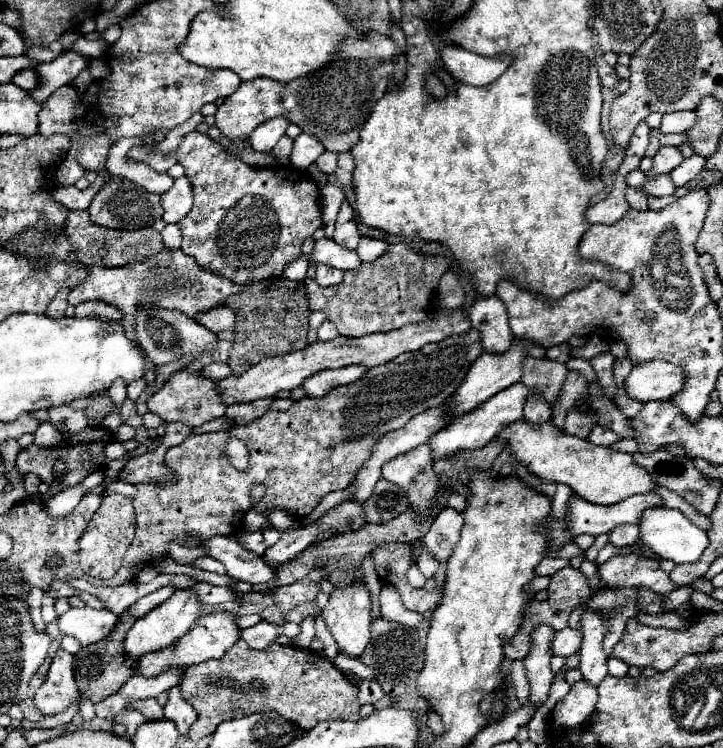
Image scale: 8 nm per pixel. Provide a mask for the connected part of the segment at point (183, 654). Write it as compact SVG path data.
M219 611L219 613L211 613L201 617L181 639L177 639L173 645L155 651L155 653L147 653L137 661L137 675L159 675L163 669L169 667L177 667L177 669L187 669L189 665L197 665L209 659L219 659L233 643L239 641L239 627L235 623L235 615L229 615L227 611Z

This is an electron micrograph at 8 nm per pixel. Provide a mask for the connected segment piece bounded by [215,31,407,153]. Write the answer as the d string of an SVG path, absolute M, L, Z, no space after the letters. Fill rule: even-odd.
M371 31L361 39L349 37L349 39L343 41L339 59L335 63L331 63L329 67L317 71L317 73L311 73L311 75L301 77L301 79L295 79L291 83L277 83L273 79L243 81L239 85L239 89L229 99L225 99L223 105L219 107L219 111L215 115L215 119L217 119L215 127L229 139L239 139L239 137L247 139L251 135L251 131L261 121L267 121L271 117L281 117L283 115L291 123L299 125L305 133L315 135L323 143L323 147L327 151L333 151L333 153L351 151L359 143L359 131L361 131L363 123L369 119L375 103L389 91L391 85L403 83L407 63L401 63L401 61L403 61L403 57L401 57L399 47L387 35L379 35L379 33Z

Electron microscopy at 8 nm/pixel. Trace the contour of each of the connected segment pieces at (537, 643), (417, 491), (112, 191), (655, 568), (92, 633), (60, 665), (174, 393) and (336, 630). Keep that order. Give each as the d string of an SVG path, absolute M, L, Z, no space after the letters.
M539 625L533 631L533 649L525 659L525 673L531 683L531 699L541 707L551 691L551 683L555 673L551 671L551 643L553 643L555 631L547 625Z
M429 443L419 445L419 447L411 449L409 453L399 455L397 459L391 459L389 463L385 463L383 465L383 477L407 491L409 503L411 503L411 507L417 509L421 519L435 519L437 517L437 513L439 513L437 493L439 493L441 485L439 485L439 477L433 471L433 455L429 451Z
M113 177L93 197L93 201L89 205L89 215L91 215L93 223L103 225L103 227L145 229L145 227L153 227L153 223L163 217L163 207L161 207L159 195L145 191L143 187L139 187L137 183L133 183L125 177Z
M615 555L599 567L599 575L607 587L647 587L667 595L681 586L673 585L657 559L639 555Z
M71 607L67 613L59 617L59 629L63 635L71 635L81 641L81 645L99 643L101 639L107 639L117 625L117 615L109 609L91 609Z
M59 649L43 685L35 693L35 705L43 715L61 713L79 697L71 663L73 663L73 655Z
M189 369L175 371L167 379L167 383L153 397L147 399L147 407L151 413L157 413L165 423L177 421L189 427L201 427L207 421L223 417L227 411L227 405L221 403L221 391L217 387L217 381L203 377L201 371L189 371Z
M353 583L351 587L337 587L331 597L329 597L329 603L327 607L321 611L323 615L323 621L325 625L329 627L329 631L333 633L335 641L337 641L337 647L339 647L339 653L341 655L351 655L351 657L361 657L361 653L365 651L369 639L371 639L371 633L369 633L369 627L371 627L371 595L369 595L369 589L365 585L359 585L359 583Z

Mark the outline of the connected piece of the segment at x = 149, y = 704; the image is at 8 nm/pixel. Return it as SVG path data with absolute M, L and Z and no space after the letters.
M145 699L145 701L137 701L133 703L131 709L137 709L141 711L147 721L157 721L157 719L163 719L163 707L157 703L157 699Z

